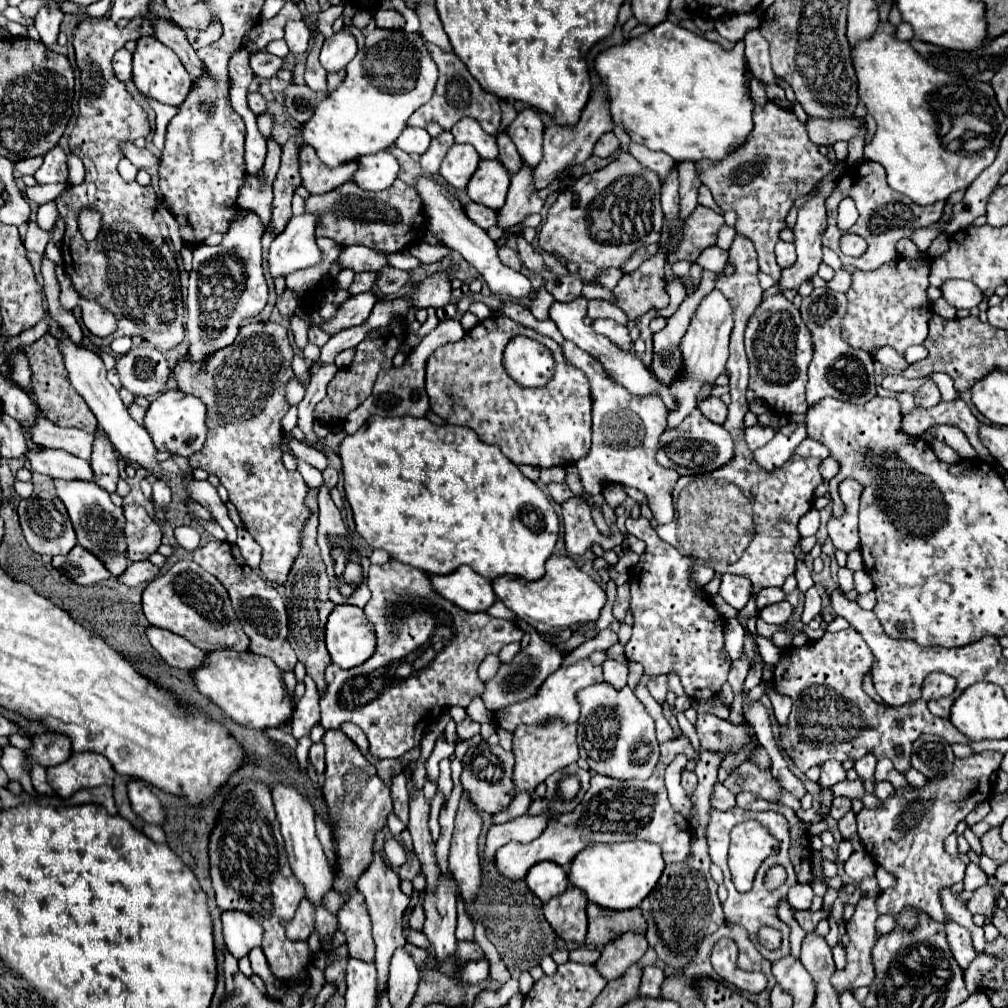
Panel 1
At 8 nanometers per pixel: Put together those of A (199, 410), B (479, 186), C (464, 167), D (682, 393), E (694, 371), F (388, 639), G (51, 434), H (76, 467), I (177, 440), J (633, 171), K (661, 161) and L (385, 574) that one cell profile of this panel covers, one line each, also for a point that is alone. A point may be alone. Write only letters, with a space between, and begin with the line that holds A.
A I
B
C
D E
F L
G
H
J
K

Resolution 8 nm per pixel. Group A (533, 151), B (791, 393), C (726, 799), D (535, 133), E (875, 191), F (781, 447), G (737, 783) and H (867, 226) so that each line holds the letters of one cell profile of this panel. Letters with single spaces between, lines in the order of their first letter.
A D
B
C
E H
F
G

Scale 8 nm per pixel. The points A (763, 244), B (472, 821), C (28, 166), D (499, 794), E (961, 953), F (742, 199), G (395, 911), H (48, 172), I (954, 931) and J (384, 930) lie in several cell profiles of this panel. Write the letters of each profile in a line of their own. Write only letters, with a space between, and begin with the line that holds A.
A F
B
C
D
E I
G J
H

